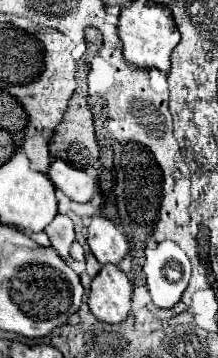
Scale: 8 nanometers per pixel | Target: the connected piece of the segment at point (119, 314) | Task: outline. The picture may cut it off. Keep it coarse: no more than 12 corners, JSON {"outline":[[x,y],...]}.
{"outline":[[107,264],[93,278],[87,304],[101,322],[129,314],[133,282]]}

